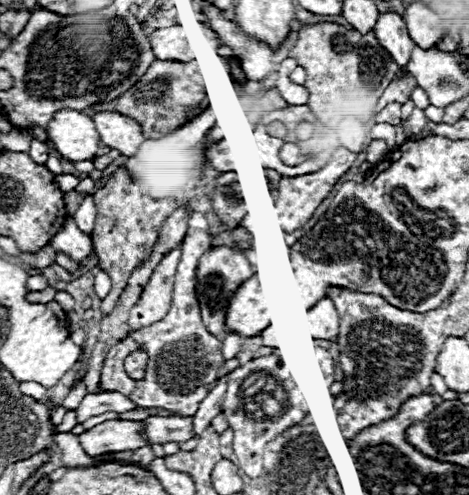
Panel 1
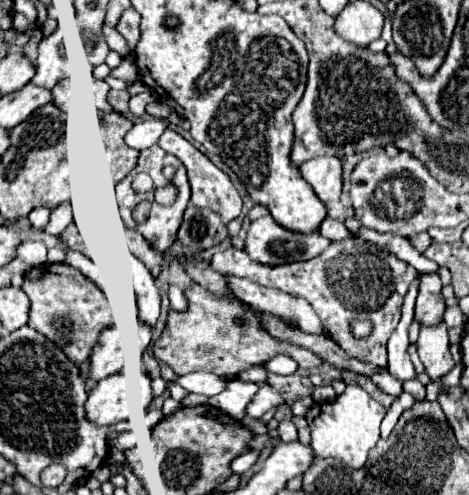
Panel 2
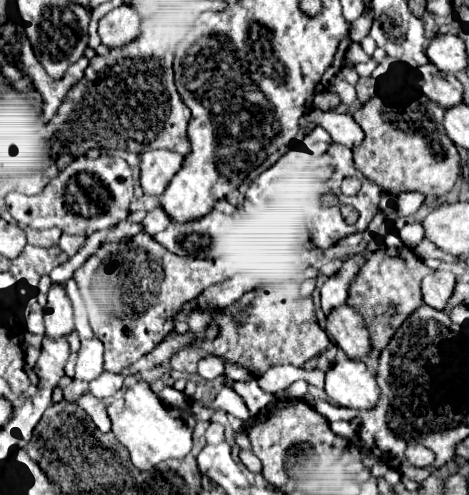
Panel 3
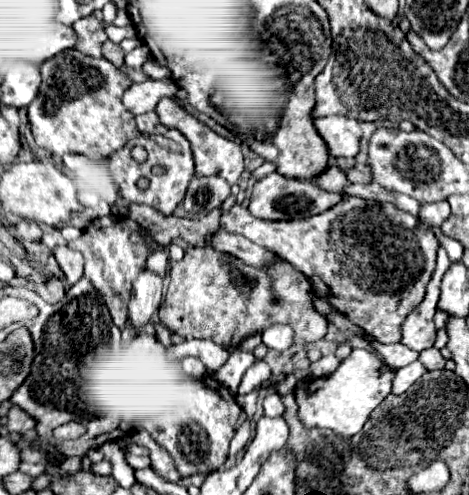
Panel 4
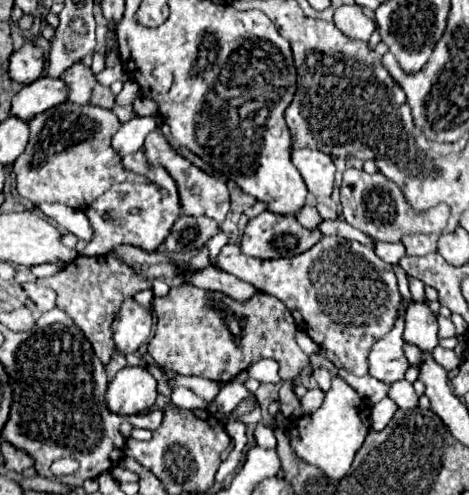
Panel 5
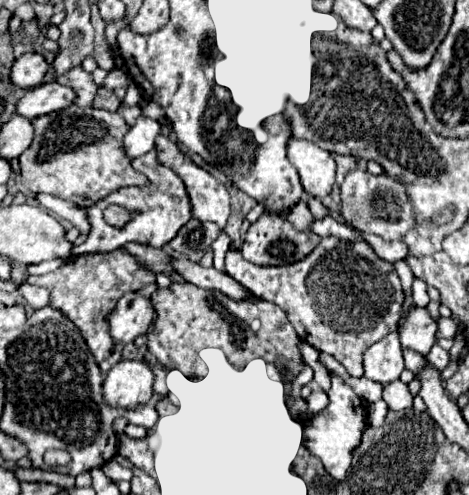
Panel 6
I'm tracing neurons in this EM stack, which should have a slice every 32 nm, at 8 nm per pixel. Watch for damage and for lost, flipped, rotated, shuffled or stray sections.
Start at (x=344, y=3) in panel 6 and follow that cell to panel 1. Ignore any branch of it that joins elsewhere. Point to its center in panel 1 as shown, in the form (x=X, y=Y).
(x=457, y=363)

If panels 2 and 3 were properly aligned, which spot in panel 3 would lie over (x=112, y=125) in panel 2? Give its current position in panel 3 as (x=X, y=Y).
(x=376, y=118)

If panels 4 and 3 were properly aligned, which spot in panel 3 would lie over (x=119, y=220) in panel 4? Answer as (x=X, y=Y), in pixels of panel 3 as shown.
(x=376, y=251)

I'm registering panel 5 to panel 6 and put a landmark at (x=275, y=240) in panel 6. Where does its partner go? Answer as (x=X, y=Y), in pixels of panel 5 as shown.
(x=279, y=234)

